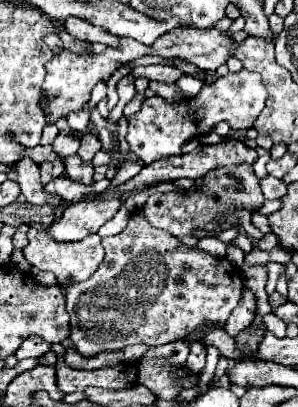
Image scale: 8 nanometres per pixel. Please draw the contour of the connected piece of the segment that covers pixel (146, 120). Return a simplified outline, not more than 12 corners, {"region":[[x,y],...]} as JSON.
{"region":[[242,69],[182,102],[152,96],[128,118],[146,164],[226,120],[250,128],[264,108],[260,74]]}

